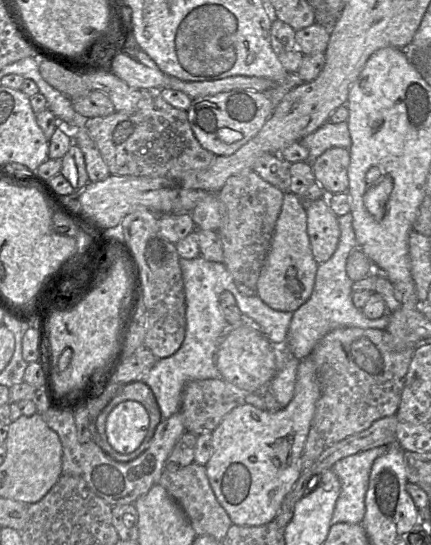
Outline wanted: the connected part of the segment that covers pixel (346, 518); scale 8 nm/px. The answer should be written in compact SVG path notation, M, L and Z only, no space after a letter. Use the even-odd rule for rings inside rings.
M379 446L338 460L331 470L337 475L341 491L335 504L331 525L361 524L365 514L365 495L371 467L388 446Z

